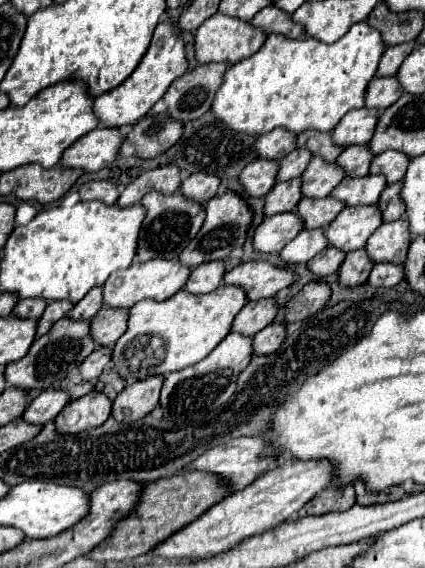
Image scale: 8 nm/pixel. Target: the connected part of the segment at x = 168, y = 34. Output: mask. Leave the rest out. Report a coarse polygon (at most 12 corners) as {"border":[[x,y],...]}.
{"border":[[169,18],[123,84],[95,98],[101,126],[137,122],[187,72]]}

